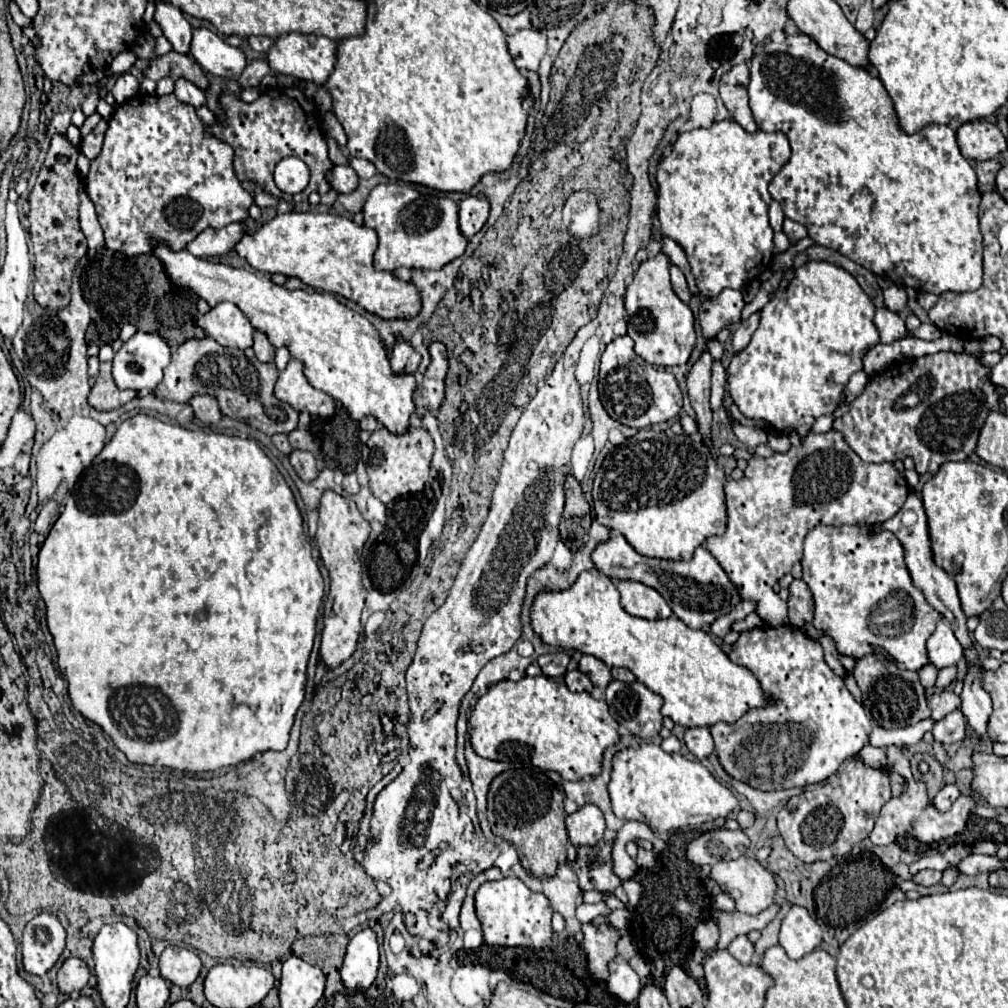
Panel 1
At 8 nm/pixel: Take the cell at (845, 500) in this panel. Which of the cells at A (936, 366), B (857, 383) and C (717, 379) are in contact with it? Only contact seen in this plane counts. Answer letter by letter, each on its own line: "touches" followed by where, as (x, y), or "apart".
A: touches (856, 452)
B: apart
C: apart

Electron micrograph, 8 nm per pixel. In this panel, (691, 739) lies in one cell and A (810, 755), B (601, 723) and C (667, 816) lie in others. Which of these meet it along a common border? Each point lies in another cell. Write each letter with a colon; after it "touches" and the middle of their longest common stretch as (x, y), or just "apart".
A: touches (712, 738)
B: apart
C: touches (698, 759)

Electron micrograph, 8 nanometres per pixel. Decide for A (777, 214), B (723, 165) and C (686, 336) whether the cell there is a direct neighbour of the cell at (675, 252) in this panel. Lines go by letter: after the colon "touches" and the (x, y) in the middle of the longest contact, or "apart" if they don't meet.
A: apart
B: touches (686, 258)
C: touches (666, 256)

